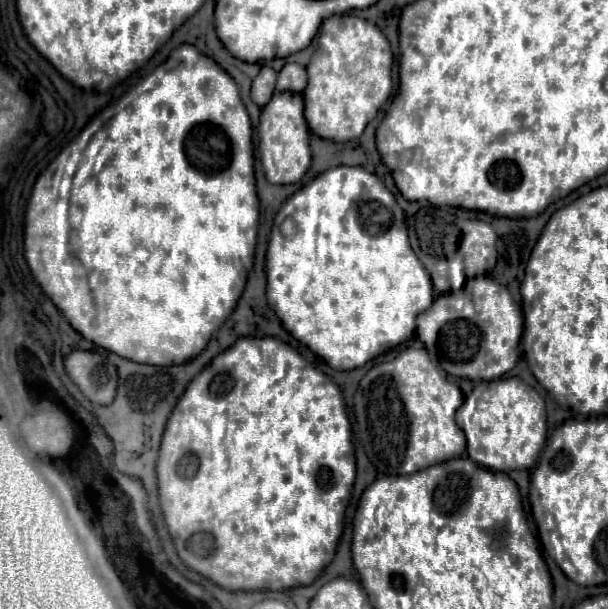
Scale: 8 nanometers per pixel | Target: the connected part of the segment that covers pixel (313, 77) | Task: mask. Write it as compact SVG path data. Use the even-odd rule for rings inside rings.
M330 16L324 20L318 40L316 40L316 52L312 54L308 70L308 86L304 90L304 116L308 120L310 130L328 140L336 142L348 142L358 138L366 124L376 118L380 106L390 98L392 92L392 50L390 42L382 34L382 30L358 16Z

